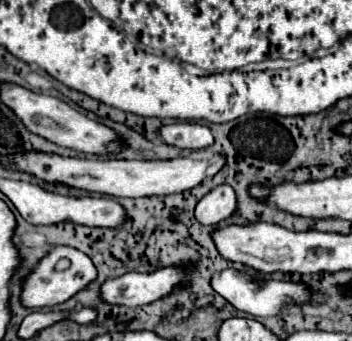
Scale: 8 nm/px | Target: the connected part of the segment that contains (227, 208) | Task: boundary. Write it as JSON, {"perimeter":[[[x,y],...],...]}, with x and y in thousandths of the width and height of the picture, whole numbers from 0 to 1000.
{"perimeter":[[[653,543],[608,548],[580,584],[557,601],[557,642],[574,660],[619,660],[625,648],[665,630],[676,613],[670,566]]]}

